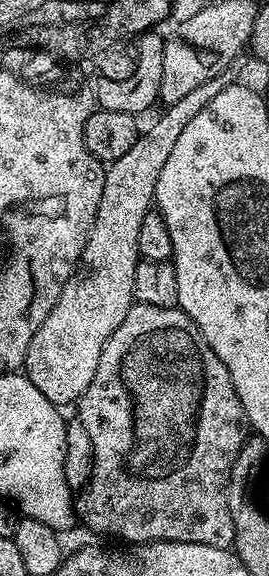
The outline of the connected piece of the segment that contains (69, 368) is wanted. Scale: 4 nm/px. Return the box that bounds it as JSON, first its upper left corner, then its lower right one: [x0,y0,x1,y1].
[24,62,241,407]

